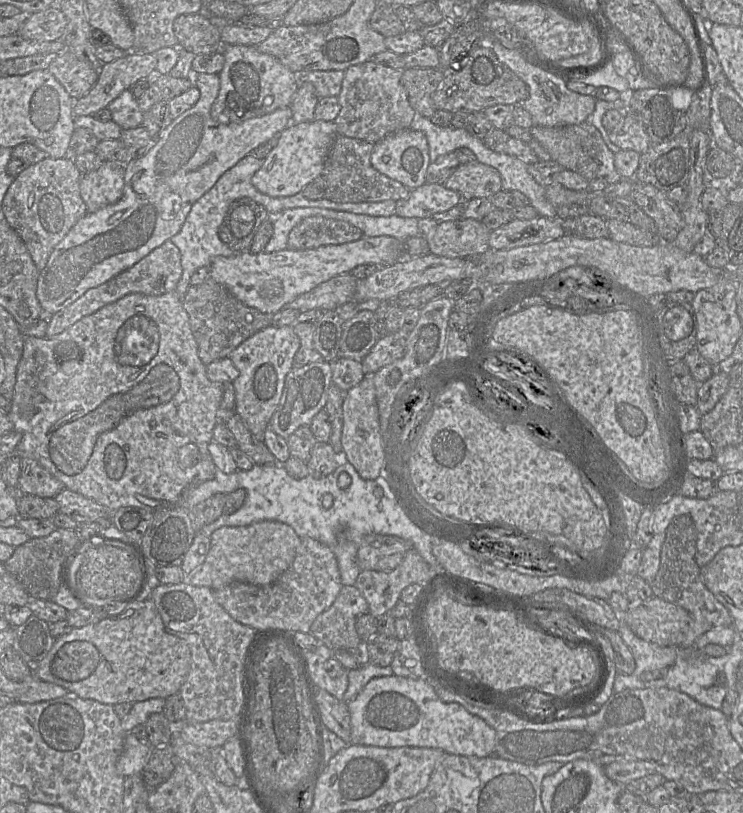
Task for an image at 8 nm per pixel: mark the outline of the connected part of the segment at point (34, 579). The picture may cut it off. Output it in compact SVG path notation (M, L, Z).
M56 528L46 537L29 539L24 544L15 547L12 556L3 563L4 568L23 585L31 600L52 601L61 587L60 565L78 538L80 537L75 529Z

